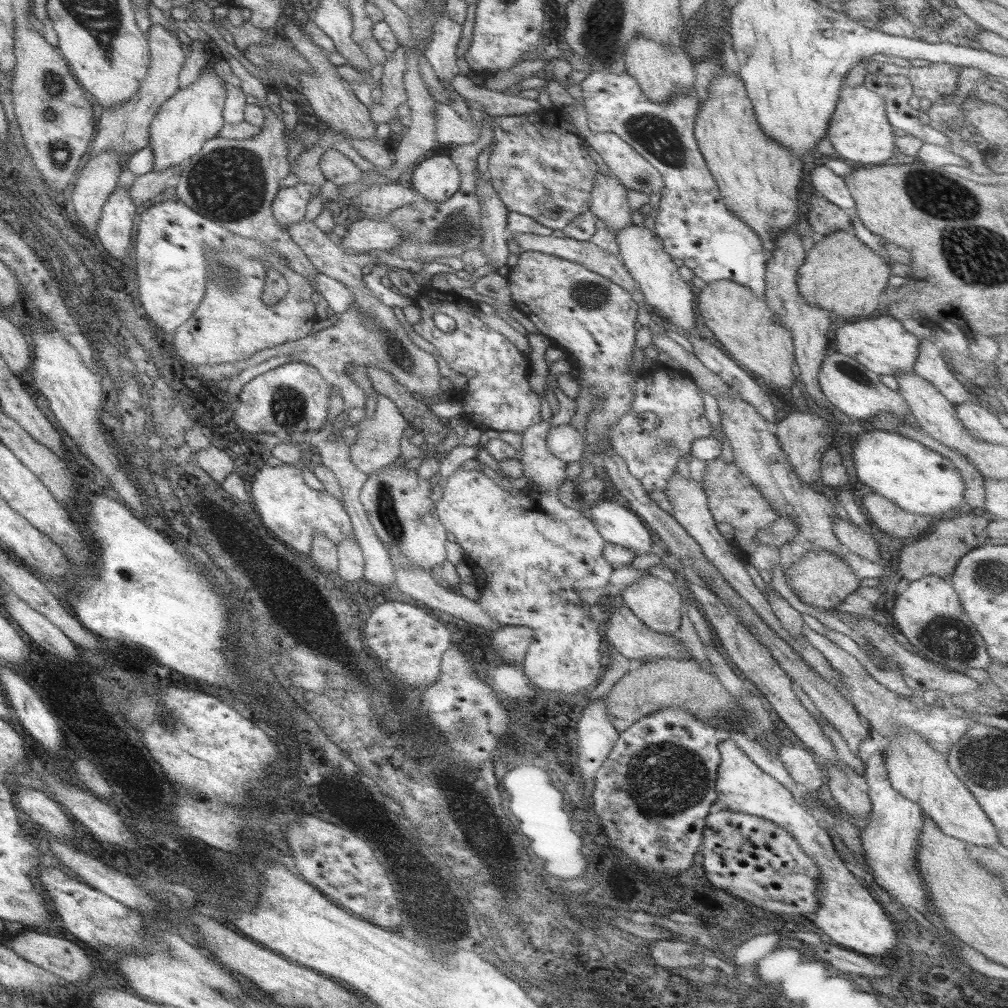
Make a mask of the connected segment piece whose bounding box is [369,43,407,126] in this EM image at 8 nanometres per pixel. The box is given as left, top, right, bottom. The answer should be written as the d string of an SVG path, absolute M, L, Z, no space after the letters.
M400 44L392 53L392 58L383 64L383 74L378 86L382 90L380 102L369 107L371 119L374 125L386 123L391 118L400 117L407 102L403 80L407 67L407 48Z

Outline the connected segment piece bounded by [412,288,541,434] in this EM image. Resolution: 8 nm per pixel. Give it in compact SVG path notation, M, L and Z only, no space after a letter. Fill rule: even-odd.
M423 289L414 298L414 304L420 308L420 321L412 325L416 334L422 336L426 342L430 342L441 358L447 362L448 366L456 372L468 378L468 384L463 390L454 392L450 400L458 402L462 406L462 415L468 418L467 422L476 426L478 429L492 430L500 432L524 433L533 424L539 423L540 418L540 397L532 391L528 385L528 374L530 373L530 362L528 357L520 352L511 341L497 331L492 330L478 317L477 303L460 297L455 292L441 292L436 289ZM436 312L447 314L456 322L456 329L452 332L443 332L436 325L432 316Z

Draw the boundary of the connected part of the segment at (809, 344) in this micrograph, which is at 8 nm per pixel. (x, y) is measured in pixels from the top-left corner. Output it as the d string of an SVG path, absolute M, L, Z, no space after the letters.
M795 228L778 236L775 240L775 248L772 256L766 263L765 271L765 301L775 312L779 324L791 333L792 342L795 348L795 360L800 369L798 379L805 384L808 394L812 396L816 404L822 408L832 408L833 404L825 397L819 383L819 372L828 353L828 328L832 324L831 315L827 310L816 308L815 305L808 304L797 286L798 270L805 261L806 251L802 245L802 239Z

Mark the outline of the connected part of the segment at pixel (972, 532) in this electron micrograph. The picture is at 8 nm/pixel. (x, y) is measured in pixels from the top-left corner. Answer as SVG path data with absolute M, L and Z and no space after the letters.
M970 513L958 514L958 516L938 521L934 531L927 536L906 542L906 546L900 552L897 570L902 576L902 585L920 580L929 574L943 577L947 582L951 582L951 573L954 572L958 561L967 552L986 542L986 538L989 537L986 530L988 523L989 520L984 517L973 516Z

